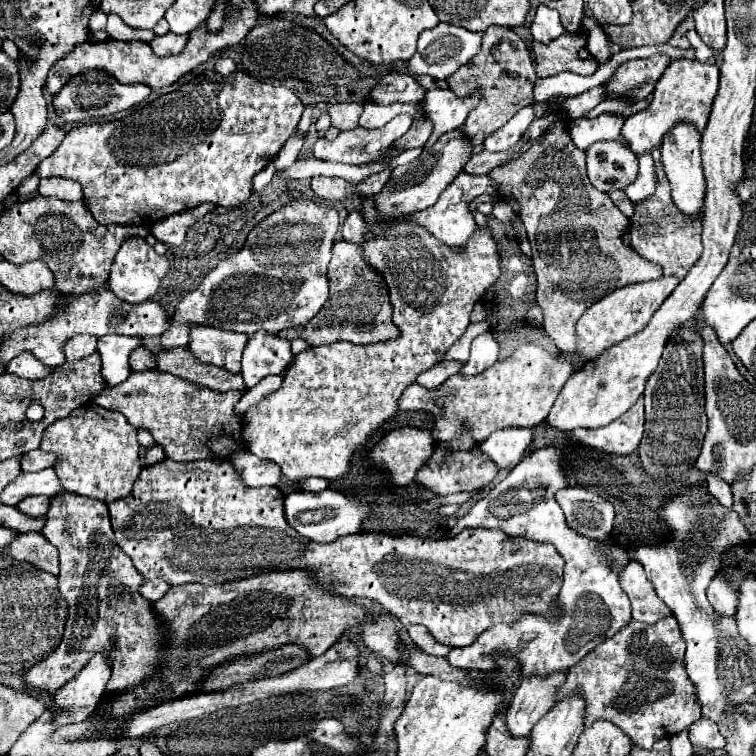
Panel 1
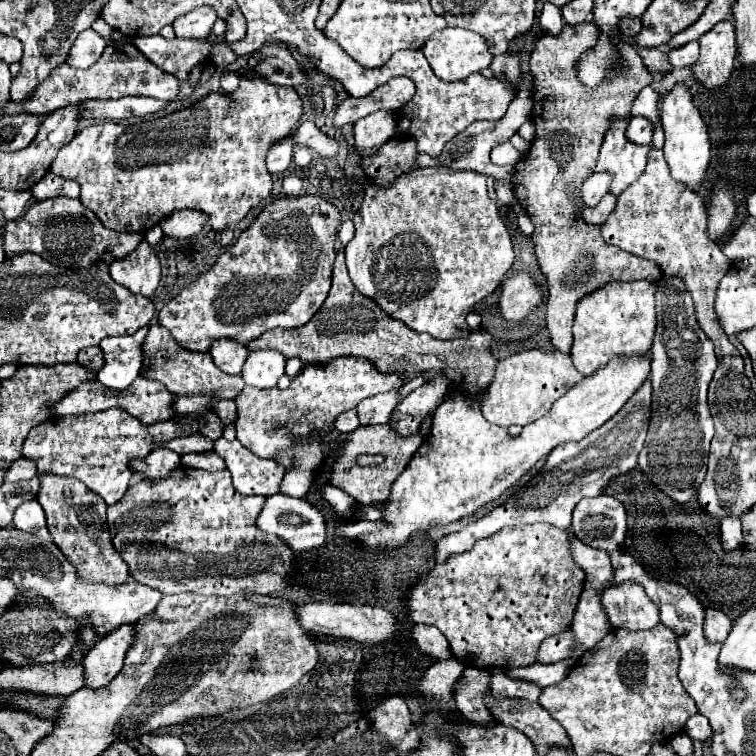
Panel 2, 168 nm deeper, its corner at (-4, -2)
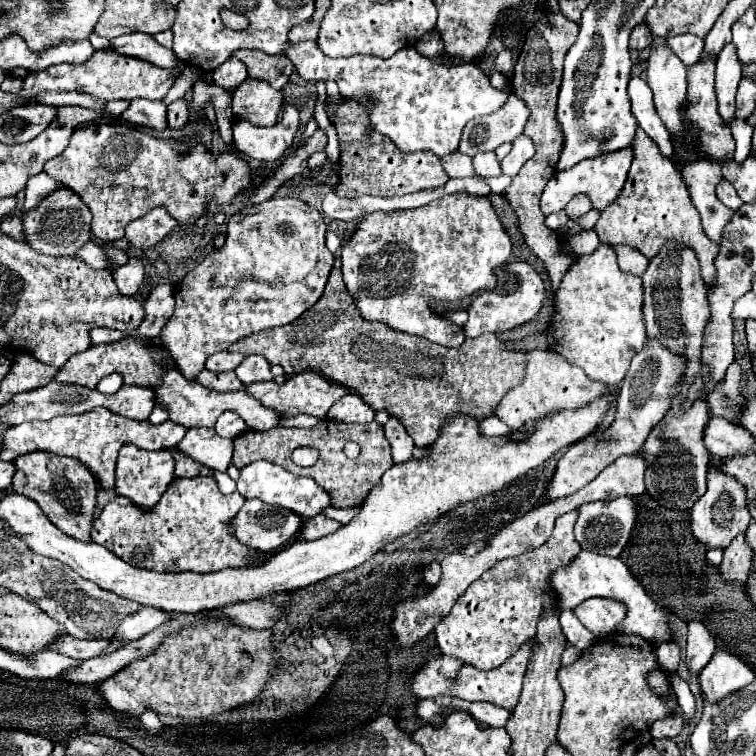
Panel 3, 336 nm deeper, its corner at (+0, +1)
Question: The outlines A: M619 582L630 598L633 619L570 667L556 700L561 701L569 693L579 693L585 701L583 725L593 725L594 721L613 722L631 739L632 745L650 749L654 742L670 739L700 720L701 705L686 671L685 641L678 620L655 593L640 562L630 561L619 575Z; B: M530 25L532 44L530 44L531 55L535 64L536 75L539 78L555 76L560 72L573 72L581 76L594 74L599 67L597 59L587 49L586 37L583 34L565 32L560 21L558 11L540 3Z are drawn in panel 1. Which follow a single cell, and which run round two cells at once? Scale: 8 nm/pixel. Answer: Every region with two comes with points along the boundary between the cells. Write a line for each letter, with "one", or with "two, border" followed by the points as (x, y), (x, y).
A: two, border (672, 616), (663, 617), (654, 623), (632, 619)
B: two, border (564, 30), (560, 35), (548, 42), (532, 43)

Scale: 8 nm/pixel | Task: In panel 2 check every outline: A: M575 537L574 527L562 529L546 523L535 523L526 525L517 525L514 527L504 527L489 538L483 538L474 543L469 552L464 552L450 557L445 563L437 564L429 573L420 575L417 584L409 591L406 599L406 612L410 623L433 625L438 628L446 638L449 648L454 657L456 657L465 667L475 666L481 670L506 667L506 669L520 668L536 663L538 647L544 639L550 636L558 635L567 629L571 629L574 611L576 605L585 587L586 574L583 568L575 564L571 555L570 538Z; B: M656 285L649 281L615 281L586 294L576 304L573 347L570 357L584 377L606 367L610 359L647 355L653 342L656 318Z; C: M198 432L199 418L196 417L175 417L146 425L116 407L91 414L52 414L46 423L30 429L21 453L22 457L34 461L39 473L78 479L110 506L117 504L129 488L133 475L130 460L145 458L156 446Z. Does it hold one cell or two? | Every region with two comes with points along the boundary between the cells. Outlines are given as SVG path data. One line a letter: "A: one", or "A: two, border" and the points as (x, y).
A: one
B: one
C: one

